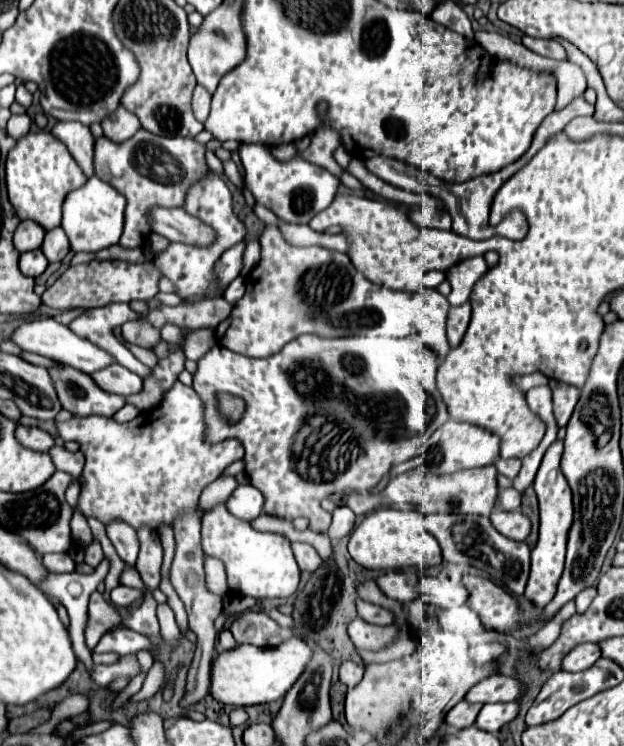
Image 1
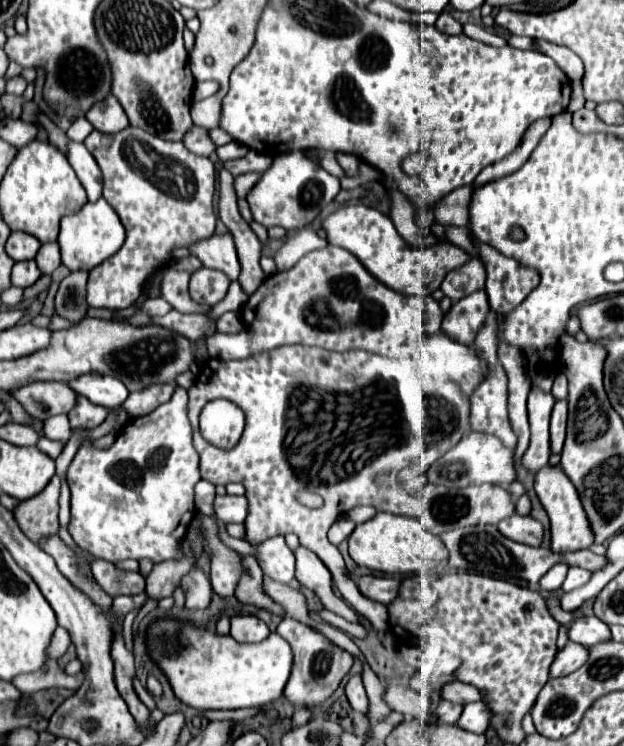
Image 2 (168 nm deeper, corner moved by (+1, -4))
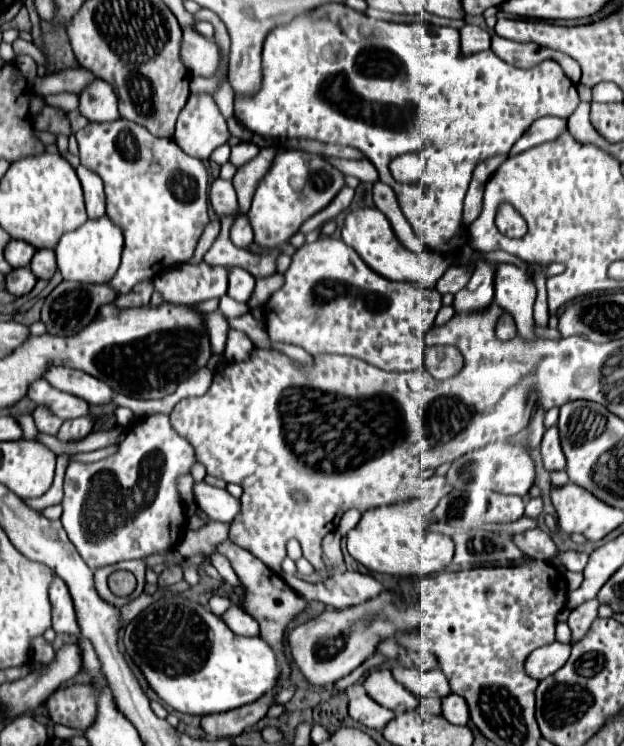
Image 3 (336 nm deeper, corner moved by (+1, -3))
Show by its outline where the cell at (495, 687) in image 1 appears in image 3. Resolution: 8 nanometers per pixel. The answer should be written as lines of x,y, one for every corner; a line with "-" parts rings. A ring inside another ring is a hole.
393,668
391,674
395,674
395,680
399,680
401,686
407,686
415,696
429,696
431,692
435,692
439,688
439,696
447,696
449,684
447,678
443,676
441,670
431,670
425,672
421,668

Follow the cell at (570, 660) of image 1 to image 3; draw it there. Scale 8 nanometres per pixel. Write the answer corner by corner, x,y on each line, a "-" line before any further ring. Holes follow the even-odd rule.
551,642
547,646
541,646
539,650
533,650
525,662
525,670
531,678
543,680
551,674
555,674
569,658
571,646
561,642

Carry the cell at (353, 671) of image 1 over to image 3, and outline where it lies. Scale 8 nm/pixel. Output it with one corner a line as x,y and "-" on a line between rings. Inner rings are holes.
361,694
357,698
349,700
349,716
357,722
361,722
367,728
383,730
389,720
393,720
393,712
373,702
367,694

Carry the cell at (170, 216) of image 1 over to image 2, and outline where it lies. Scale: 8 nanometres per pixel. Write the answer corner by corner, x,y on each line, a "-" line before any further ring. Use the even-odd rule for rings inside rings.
231,233
211,235
207,239
195,241
189,245
191,255
195,255
205,267
223,271
231,281
239,277
239,259

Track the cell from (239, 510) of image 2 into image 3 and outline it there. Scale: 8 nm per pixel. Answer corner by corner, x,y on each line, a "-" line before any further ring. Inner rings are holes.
207,482
193,484
197,506
211,518
211,522
231,522
239,514
239,500
227,490
209,486

